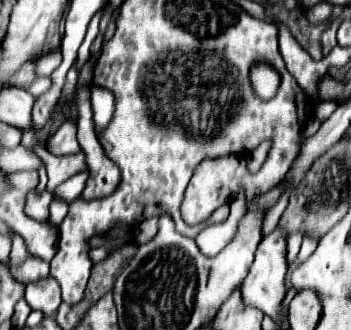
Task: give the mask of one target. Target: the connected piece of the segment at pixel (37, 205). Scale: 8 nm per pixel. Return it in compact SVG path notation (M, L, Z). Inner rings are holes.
M44 190L42 193L30 191L28 199L26 199L24 212L27 216L43 222L49 216L49 206L52 200L53 194L47 190Z

